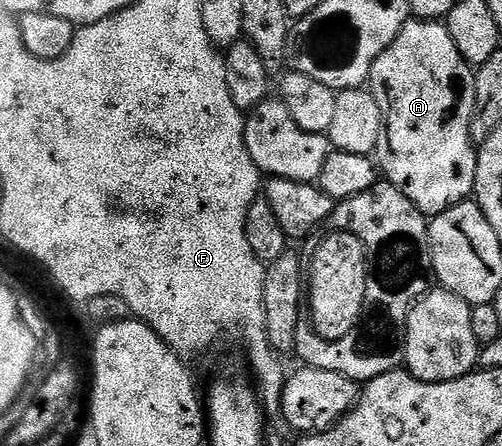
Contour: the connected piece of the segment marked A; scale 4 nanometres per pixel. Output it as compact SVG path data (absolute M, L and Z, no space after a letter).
M408 19L397 39L373 63L369 88L383 116L383 135L374 152L378 172L428 218L468 200L475 192L479 162L476 146L469 135L475 102L475 75L472 66L457 51L446 24Z

